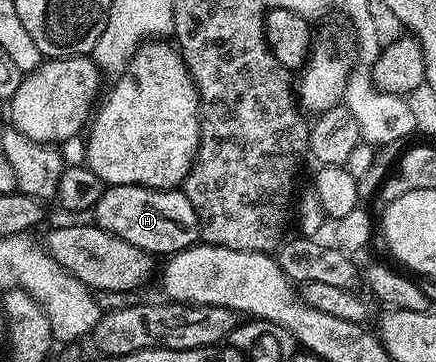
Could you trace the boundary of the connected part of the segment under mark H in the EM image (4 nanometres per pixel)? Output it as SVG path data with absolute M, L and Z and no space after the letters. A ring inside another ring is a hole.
M110 185L103 190L100 201L96 201L92 218L100 229L155 257L177 255L195 246L200 239L196 209L182 189L157 191L136 185Z

